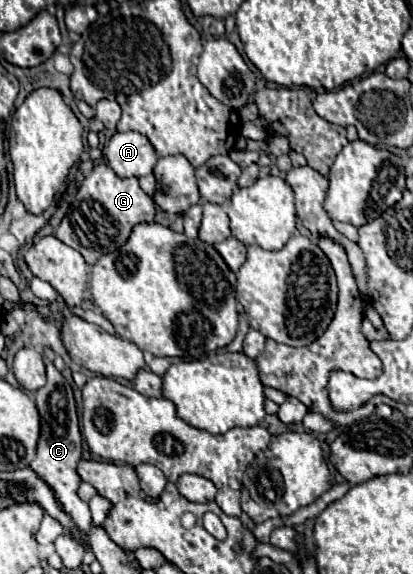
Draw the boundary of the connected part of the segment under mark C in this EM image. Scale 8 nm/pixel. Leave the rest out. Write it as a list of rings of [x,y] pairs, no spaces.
[[[46,360],[46,374],[48,374],[46,384],[36,392],[36,406],[40,412],[40,440],[38,440],[38,448],[36,448],[36,458],[30,462],[30,468],[38,474],[40,480],[44,480],[52,488],[58,504],[72,518],[74,526],[82,534],[88,534],[94,524],[90,518],[88,502],[84,502],[78,496],[78,486],[82,480],[76,472],[76,466],[82,460],[82,436],[80,436],[80,428],[78,428],[78,416],[76,416],[72,388],[64,380],[64,376],[54,368],[54,364],[48,360]]]

